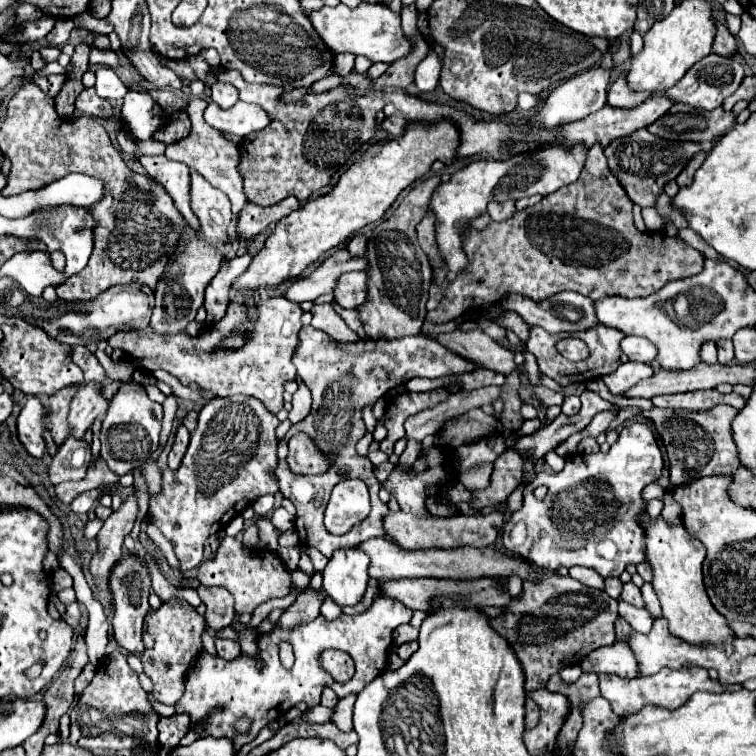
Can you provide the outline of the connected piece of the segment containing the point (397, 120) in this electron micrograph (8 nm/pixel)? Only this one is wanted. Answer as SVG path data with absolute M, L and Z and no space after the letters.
M397 115L385 117L383 123L381 123L381 129L385 129L393 137L399 137L403 133L403 127L405 127L405 119L403 117L397 117Z

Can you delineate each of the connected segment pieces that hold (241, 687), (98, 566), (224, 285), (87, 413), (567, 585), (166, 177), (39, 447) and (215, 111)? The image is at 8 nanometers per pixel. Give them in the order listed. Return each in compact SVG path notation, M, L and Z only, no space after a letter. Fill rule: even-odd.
M377 595L373 599L373 605L361 613L361 615L341 615L335 621L325 621L321 615L307 623L293 627L291 631L283 631L281 627L275 627L271 633L263 633L257 637L257 645L261 649L259 657L263 659L263 667L257 669L257 663L251 657L239 655L233 661L223 661L219 657L211 657L209 653L201 653L199 659L193 663L187 683L185 683L185 695L177 703L177 713L189 713L191 715L191 727L207 719L205 723L205 735L213 737L229 737L235 743L235 749L239 751L241 745L251 743L257 733L267 725L267 713L273 711L275 715L287 713L293 705L299 701L307 703L309 707L317 707L321 703L321 693L325 687L331 687L337 697L345 697L349 693L359 693L371 679L381 675L387 669L387 657L391 651L391 633L397 625L409 623L413 611L407 609L403 603L395 599L387 599L383 595ZM281 639L287 639L295 649L295 665L293 669L285 669L277 657L277 643ZM335 647L341 651L347 651L355 659L355 677L347 681L345 685L335 683L335 680L321 669L317 657L323 649ZM247 717L251 721L251 729L247 735L239 735L235 731L235 723Z
M133 489L133 493L123 501L119 511L113 511L111 517L103 523L97 535L99 549L91 559L91 573L99 589L95 597L105 605L105 613L109 613L109 605L111 605L111 589L107 585L109 573L117 563L117 559L123 555L123 537L131 533L137 521L137 513L139 513L137 489Z
M251 255L235 257L231 261L223 259L219 273L211 279L211 283L205 289L205 311L207 311L207 325L223 319L229 299L231 299L231 289L233 289L233 279L239 277L239 273L245 271L245 267L251 263Z
M83 383L77 391L77 395L71 401L69 411L69 423L71 423L71 435L81 439L85 431L91 427L91 423L97 417L103 417L107 411L109 401L103 397L103 383Z
M539 571L539 575L543 575L539 583L523 581L523 597L519 601L511 601L503 617L491 619L493 629L499 631L515 649L525 671L525 689L529 693L545 689L549 677L559 673L563 667L575 665L591 651L615 643L615 599L611 599L605 591L585 587L571 577L543 571Z
M163 155L161 157L141 157L139 161L141 161L143 169L169 191L177 209L187 219L189 227L195 233L201 233L201 223L189 207L189 169L183 163L169 161Z
M29 397L17 419L17 433L25 449L33 457L43 457L47 453L47 443L43 433L47 431L47 403L41 397Z
M237 101L231 109L221 109L217 103L209 103L205 109L205 121L219 131L243 137L263 129L269 123L269 117L263 107L255 103Z

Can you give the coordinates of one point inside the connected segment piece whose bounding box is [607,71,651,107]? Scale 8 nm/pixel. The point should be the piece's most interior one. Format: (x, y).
(620, 95)

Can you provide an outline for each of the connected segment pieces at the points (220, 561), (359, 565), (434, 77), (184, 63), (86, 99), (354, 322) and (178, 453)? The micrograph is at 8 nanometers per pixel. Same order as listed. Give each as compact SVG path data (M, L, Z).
M225 537L217 549L217 555L199 565L197 579L201 585L217 585L225 587L235 597L235 611L237 613L253 613L261 603L273 597L289 595L291 575L283 567L283 561L275 551L259 549L259 547L245 547L241 541L233 537Z
M357 547L339 549L323 569L323 591L339 607L357 605L367 589L369 557Z
M429 41L429 53L427 53L425 61L415 71L415 87L421 93L433 91L437 87L437 81L439 81L439 71L441 71L441 61L439 61L439 57Z
M165 59L163 65L169 67L171 71L175 71L181 79L189 79L189 81L196 80L192 68L189 67L189 61L187 61L187 59Z
M89 87L89 89L83 89L75 101L75 107L77 111L81 113L87 113L87 115L93 115L93 117L99 117L99 119L113 119L115 117L115 111L111 107L109 101L101 99L97 93L95 93L95 87Z
M335 305L335 309L337 309L337 313L345 319L345 323L353 329L353 331L359 331L359 325L361 325L361 321L357 319L357 313L355 311L345 311L345 309L341 309L339 305Z
M179 425L177 433L175 433L175 439L173 439L171 453L169 453L169 467L171 467L171 469L179 467L185 451L187 451L187 445L189 445L189 431L187 431L185 425Z

